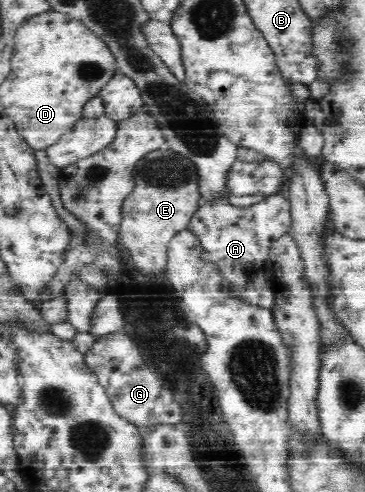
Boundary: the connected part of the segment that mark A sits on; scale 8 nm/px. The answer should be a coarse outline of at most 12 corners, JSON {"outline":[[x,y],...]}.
{"outline":[[285,191],[202,204],[188,228],[234,294],[273,309],[265,274],[291,226]]}

